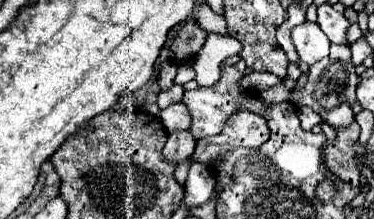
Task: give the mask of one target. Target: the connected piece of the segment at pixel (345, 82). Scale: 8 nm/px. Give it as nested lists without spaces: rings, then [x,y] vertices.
[[[332,45],[330,55],[310,67],[308,83],[304,85],[304,89],[290,91],[290,101],[294,105],[308,105],[326,123],[330,123],[334,127],[346,127],[354,121],[352,105],[356,103],[356,85],[358,85],[358,75],[350,61],[350,47],[348,45]]]

